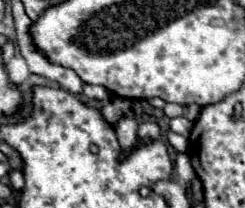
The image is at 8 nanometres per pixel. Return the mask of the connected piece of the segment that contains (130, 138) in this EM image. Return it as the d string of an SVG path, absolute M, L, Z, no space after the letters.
M123 117L115 125L116 134L118 134L118 140L124 148L124 152L132 150L138 142L138 122L134 118Z

